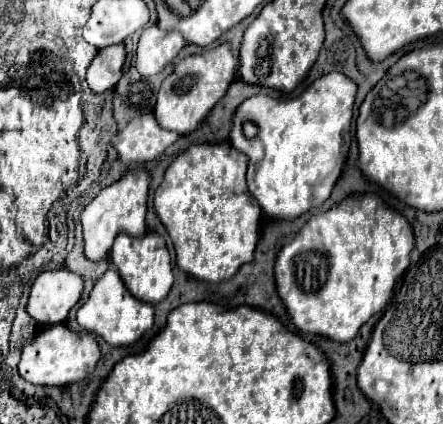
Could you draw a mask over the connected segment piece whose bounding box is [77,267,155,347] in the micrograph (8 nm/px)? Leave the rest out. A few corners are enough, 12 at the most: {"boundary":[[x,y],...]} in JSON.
{"boundary":[[115,267],[77,311],[85,331],[115,347],[153,327],[155,307],[133,299]]}

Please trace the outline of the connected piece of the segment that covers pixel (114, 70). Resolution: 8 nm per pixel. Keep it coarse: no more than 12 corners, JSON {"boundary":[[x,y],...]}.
{"boundary":[[125,47],[101,49],[87,69],[93,93],[113,89],[123,75]]}

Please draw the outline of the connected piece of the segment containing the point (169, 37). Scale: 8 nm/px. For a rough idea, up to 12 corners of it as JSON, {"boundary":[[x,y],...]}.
{"boundary":[[151,25],[137,47],[137,71],[161,73],[185,47],[179,31]]}

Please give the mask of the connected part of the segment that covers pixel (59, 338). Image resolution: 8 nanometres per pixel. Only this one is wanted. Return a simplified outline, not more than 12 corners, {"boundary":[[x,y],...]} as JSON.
{"boundary":[[49,325],[23,347],[19,375],[65,387],[101,359],[93,335]]}

